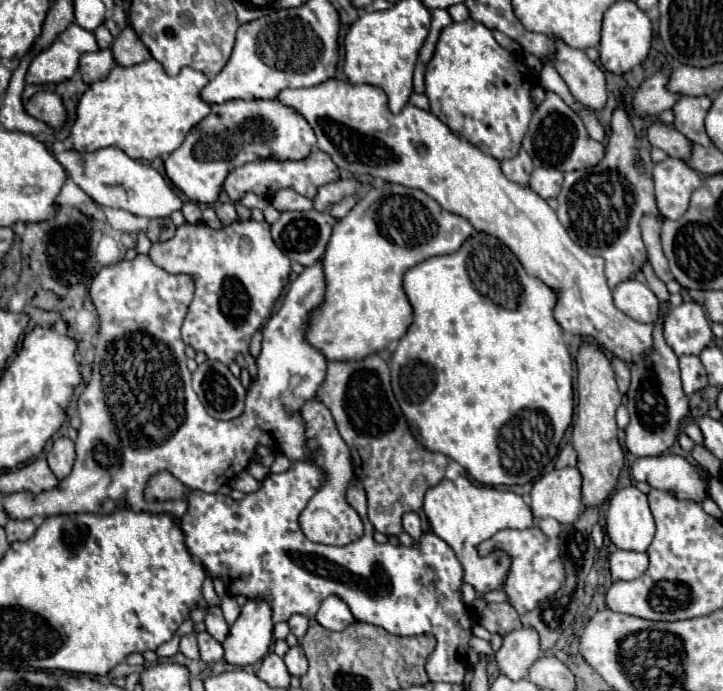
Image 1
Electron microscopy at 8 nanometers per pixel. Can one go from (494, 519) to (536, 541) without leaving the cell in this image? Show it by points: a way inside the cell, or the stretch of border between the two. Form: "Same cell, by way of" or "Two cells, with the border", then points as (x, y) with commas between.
Two cells, with the border (481, 544), (482, 542), (488, 541), (490, 538), (493, 538), (500, 530), (527, 530), (528, 528), (533, 528), (536, 526)

